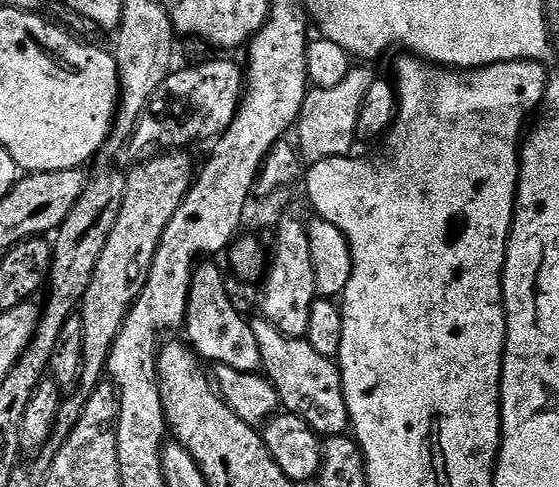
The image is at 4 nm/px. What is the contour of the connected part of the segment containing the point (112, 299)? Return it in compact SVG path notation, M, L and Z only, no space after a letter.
M164 152L158 158L149 158L146 162L136 165L135 171L127 174L125 200L121 204L121 212L117 216L117 224L113 224L113 232L109 232L109 240L101 251L101 260L97 260L97 268L93 268L89 288L81 303L81 315L84 322L84 350L82 373L91 374L95 382L104 381L107 361L111 355L113 344L123 326L125 316L131 305L139 299L140 292L149 280L149 272L153 264L153 256L161 244L161 236L165 236L165 228L169 228L169 220L177 216L177 208L191 191L193 170L191 174L191 158L187 152Z

